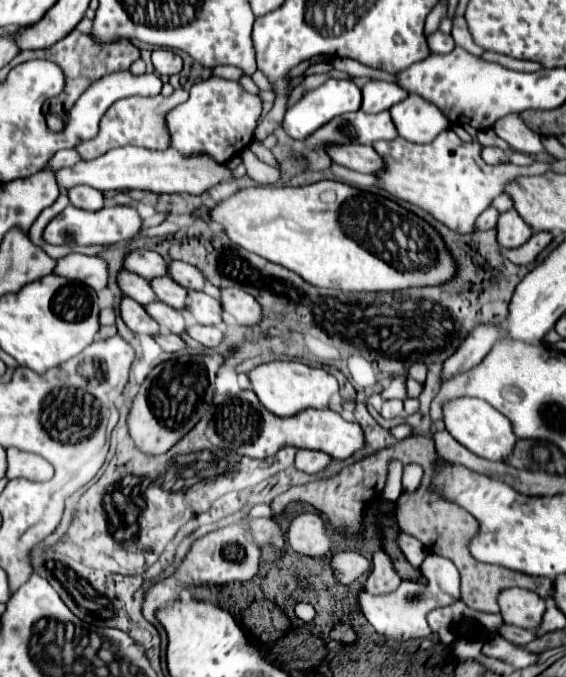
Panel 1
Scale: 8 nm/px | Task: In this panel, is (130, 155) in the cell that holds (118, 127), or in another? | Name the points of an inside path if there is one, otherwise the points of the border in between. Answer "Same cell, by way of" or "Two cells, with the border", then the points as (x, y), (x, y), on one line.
Two cells, with the border (82, 159), (95, 159), (100, 155), (106, 154), (114, 147), (125, 147), (128, 145), (158, 151), (171, 147)

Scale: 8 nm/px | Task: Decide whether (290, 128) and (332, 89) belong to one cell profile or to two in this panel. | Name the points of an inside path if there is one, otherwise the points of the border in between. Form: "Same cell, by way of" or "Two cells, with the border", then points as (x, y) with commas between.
Same cell, by way of (317, 114)

